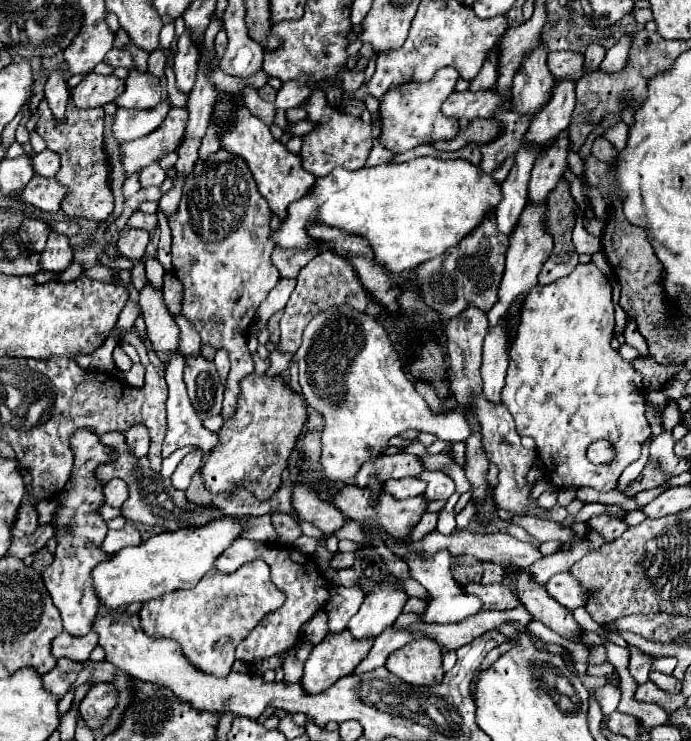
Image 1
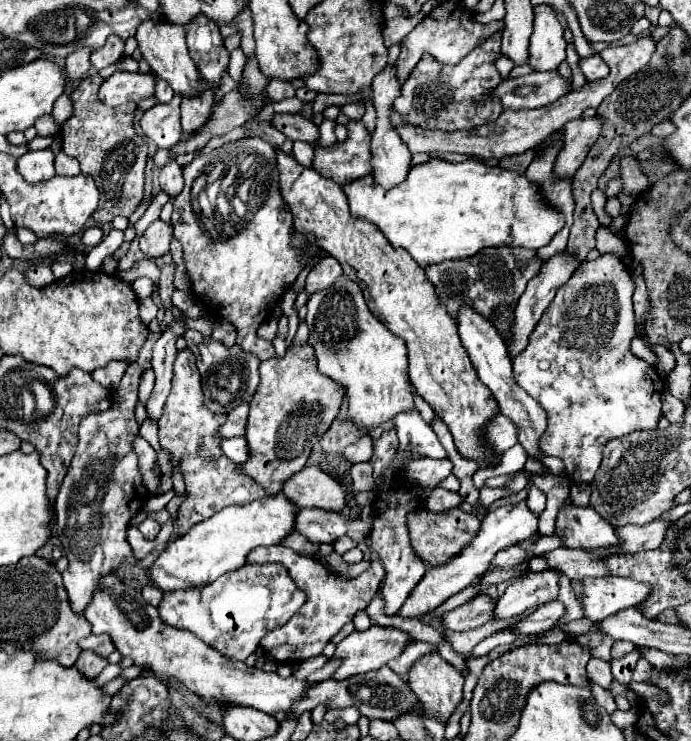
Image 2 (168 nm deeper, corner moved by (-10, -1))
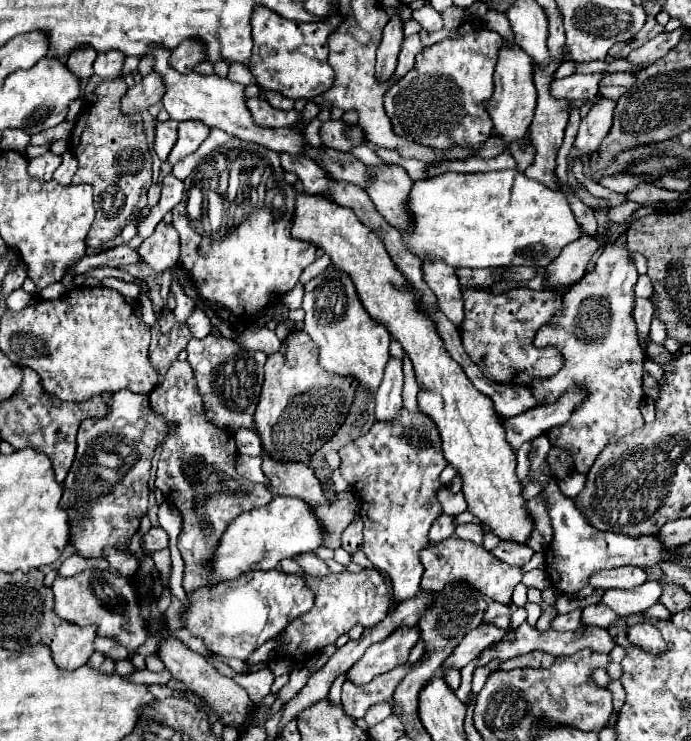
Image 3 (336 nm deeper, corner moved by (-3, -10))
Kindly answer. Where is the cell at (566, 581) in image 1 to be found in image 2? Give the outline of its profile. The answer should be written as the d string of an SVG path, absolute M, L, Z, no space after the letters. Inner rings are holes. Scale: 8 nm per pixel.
M628 577L586 579L582 581L582 585L584 585L582 605L590 621L602 621L602 617L608 617L610 613L636 607L652 593L650 583L640 583Z

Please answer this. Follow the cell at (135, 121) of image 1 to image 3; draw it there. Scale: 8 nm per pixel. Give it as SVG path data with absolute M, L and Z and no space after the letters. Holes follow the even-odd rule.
M165 120L165 122L157 122L155 126L155 144L153 150L157 152L159 160L165 162L173 144L177 140L177 122L175 120Z

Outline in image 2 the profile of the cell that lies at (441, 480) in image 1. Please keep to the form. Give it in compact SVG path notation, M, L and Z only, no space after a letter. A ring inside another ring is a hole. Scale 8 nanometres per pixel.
M442 487L432 489L428 501L426 501L426 509L434 511L434 513L446 513L448 509L456 509L464 499L458 493L450 493Z

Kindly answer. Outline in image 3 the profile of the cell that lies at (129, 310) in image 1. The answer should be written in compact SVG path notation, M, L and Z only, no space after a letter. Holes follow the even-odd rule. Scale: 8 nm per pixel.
M159 222L155 232L139 246L141 260L157 272L163 272L179 262L179 236L171 224Z

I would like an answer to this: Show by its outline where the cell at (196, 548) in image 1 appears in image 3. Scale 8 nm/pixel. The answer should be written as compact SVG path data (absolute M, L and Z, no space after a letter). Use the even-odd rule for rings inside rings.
M277 496L267 506L239 514L223 532L219 546L209 560L209 576L219 580L235 580L251 570L273 570L279 560L293 558L301 552L313 552L323 544L323 528L309 504L299 498Z

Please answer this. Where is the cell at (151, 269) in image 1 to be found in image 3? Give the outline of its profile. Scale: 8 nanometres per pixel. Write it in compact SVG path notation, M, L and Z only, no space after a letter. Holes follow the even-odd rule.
M205 336L201 340L191 338L187 344L187 362L193 368L199 394L205 404L207 420L219 428L253 428L253 412L263 384L263 364L267 354L249 352L235 340Z

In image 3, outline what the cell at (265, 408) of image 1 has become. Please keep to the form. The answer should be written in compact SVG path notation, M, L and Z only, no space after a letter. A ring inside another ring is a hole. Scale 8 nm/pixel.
M303 330L291 332L281 342L281 348L267 356L265 362L265 380L255 410L255 432L261 438L263 452L277 462L307 462L311 454L315 454L343 424L355 388L357 382L353 378L337 376L319 368L317 346Z

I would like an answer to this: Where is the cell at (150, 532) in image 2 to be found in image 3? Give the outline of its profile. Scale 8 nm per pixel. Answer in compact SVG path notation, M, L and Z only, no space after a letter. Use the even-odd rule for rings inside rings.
M151 528L145 536L143 536L143 548L147 548L149 552L157 552L157 550L163 550L163 548L167 548L167 542L169 542L169 538L167 538L167 534L165 534L165 530L163 528Z

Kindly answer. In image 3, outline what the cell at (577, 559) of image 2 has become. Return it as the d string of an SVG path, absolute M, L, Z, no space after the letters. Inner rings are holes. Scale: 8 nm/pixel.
M625 566L625 568L615 568L615 570L601 570L599 574L593 574L589 578L589 586L593 588L635 588L641 586L643 582L647 582L647 576L641 568L633 568L633 566Z

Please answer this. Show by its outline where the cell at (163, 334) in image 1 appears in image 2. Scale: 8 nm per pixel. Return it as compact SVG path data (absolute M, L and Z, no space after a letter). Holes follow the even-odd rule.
M190 349L180 351L178 359L174 363L174 379L172 379L172 391L166 399L164 413L158 419L158 435L162 449L168 451L168 459L174 469L178 469L184 475L186 483L186 499L182 501L178 509L178 535L184 535L194 527L196 523L206 521L214 513L222 511L228 505L240 505L250 503L254 499L266 497L266 491L248 475L240 473L240 465L230 461L222 449L222 437L218 435L218 427L226 423L226 415L212 413L208 407L204 407L204 395L202 395L202 383L200 373L196 369L194 353Z

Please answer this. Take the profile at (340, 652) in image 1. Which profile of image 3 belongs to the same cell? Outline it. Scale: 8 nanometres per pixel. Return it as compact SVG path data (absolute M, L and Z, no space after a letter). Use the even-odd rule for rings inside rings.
M397 628L393 634L389 634L385 640L371 644L367 652L361 656L359 662L351 666L351 670L345 674L347 680L355 682L357 686L371 682L377 674L389 672L395 666L401 666L407 662L411 648L419 640L417 628Z

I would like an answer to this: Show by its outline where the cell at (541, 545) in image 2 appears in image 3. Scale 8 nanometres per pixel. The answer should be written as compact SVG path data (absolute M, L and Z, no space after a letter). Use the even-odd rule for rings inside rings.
M499 542L497 548L491 550L491 554L495 554L505 564L521 568L531 560L535 552L529 546L515 546L515 542Z

